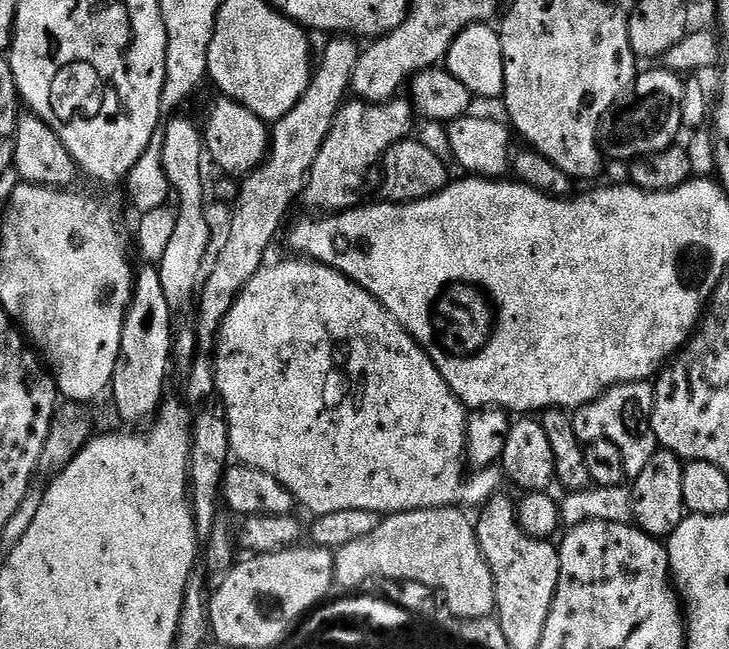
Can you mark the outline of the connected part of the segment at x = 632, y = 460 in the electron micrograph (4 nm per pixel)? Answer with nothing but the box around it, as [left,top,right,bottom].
[572,380,658,478]

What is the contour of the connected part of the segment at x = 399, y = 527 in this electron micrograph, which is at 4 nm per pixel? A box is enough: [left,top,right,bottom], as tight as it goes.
[335,506,496,620]

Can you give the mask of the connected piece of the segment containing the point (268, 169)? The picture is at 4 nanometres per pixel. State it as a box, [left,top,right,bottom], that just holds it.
[194,34,361,353]

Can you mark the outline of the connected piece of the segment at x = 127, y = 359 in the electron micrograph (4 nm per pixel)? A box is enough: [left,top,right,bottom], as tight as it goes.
[110,267,174,426]

